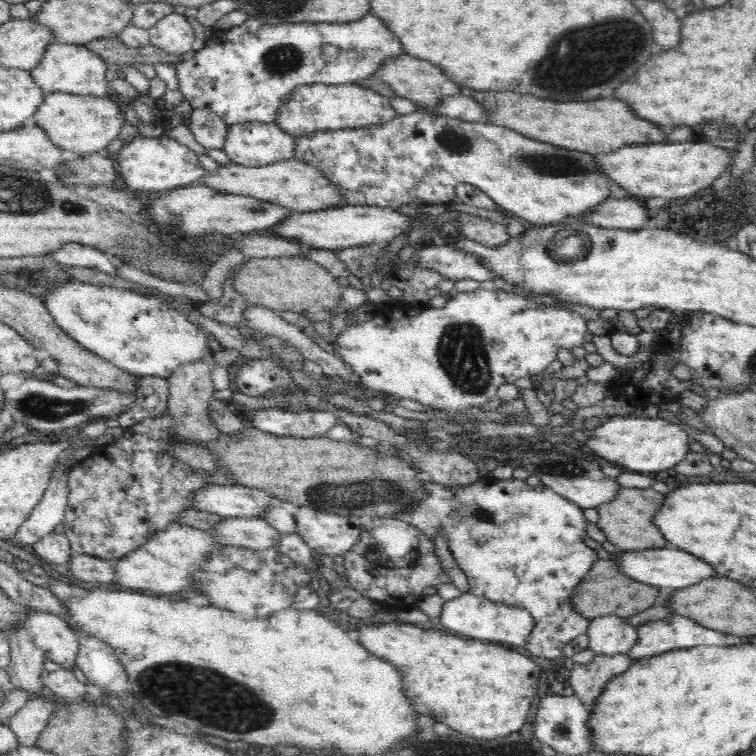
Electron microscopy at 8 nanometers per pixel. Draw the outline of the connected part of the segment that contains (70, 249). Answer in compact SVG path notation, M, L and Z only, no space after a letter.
M66 245L60 249L56 254L51 256L70 268L90 269L94 271L104 272L110 275L116 275L118 272L117 262L112 262L111 257L98 252L96 249L90 247L82 247L82 245Z

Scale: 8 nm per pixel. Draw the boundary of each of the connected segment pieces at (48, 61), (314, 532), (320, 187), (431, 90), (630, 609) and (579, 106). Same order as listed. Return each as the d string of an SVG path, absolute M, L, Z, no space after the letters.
M51 41L46 46L42 58L38 60L38 64L34 68L30 68L30 77L36 86L42 89L43 94L48 93L68 93L76 96L83 97L96 97L102 98L112 95L111 89L109 88L108 81L105 78L106 71L110 67L96 54L88 51L84 45L65 45L55 41Z
M300 507L294 517L298 521L298 535L318 555L344 556L358 544L363 531L363 520L357 516L340 516Z
M285 159L267 166L241 166L233 163L220 165L216 172L204 172L198 179L198 184L208 186L218 193L254 198L291 213L324 210L339 204L337 191L325 181L322 173L295 159Z
M404 52L394 54L392 58L386 58L386 60L374 70L374 75L392 89L392 94L403 99L411 100L417 105L423 105L428 112L434 110L434 106L438 104L440 98L459 94L458 86L454 86L454 82L450 82L450 80L442 74L440 68L436 68L436 66L430 64L430 62L416 60L416 58L412 58Z
M610 558L595 561L590 572L577 588L576 598L573 598L573 600L578 607L578 611L586 619L592 620L610 614L628 619L652 608L662 592L664 591L660 587L632 578L625 573L625 570L621 567L621 562L617 558Z
M476 92L471 93L472 99L480 105L484 116L482 123L492 124L500 128L512 130L516 134L520 134L524 138L550 144L561 150L570 150L571 152L584 153L588 155L598 155L608 153L627 145L648 145L653 143L661 143L666 135L650 122L642 122L640 118L634 118L634 114L630 114L630 110L626 110L626 106L618 100L594 100L594 102L552 102L552 100L540 100L536 96L528 96L528 94L514 94L514 92Z

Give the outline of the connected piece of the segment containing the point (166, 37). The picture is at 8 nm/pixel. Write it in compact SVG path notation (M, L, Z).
M170 13L163 16L148 30L150 42L168 52L188 52L196 40L196 34L188 17Z

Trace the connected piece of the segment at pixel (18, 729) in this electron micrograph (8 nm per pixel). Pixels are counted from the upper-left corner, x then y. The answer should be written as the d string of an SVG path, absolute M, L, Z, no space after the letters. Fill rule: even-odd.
M45 698L30 699L6 724L18 734L22 745L35 747L58 707Z

